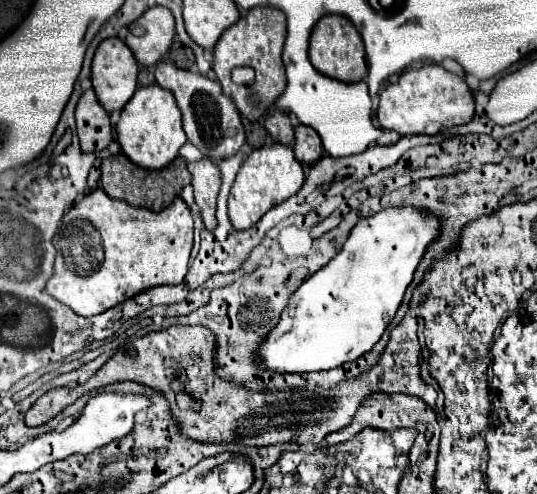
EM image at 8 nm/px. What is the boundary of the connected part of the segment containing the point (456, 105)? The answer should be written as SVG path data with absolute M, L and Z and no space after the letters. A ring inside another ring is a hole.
M422 65L418 69L406 69L398 83L392 83L380 91L376 115L380 127L400 135L438 135L444 129L466 125L474 117L474 95L458 75L446 71L442 65Z

